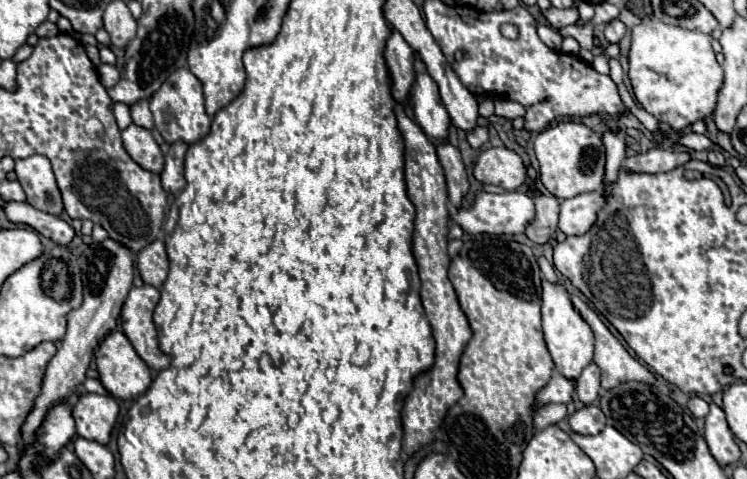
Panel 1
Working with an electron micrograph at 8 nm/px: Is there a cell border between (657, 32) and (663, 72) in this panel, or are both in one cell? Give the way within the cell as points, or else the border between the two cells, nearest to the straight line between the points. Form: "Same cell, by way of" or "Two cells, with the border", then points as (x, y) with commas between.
Same cell, by way of (658, 52)

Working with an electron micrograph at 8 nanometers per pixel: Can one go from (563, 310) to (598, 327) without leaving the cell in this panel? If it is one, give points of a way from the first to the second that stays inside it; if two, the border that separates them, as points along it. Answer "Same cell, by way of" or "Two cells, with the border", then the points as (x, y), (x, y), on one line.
Two cells, with the border (569, 294), (573, 307), (579, 312), (579, 315), (583, 318), (583, 321), (587, 323), (587, 325), (591, 328), (592, 334), (594, 334), (594, 362)

